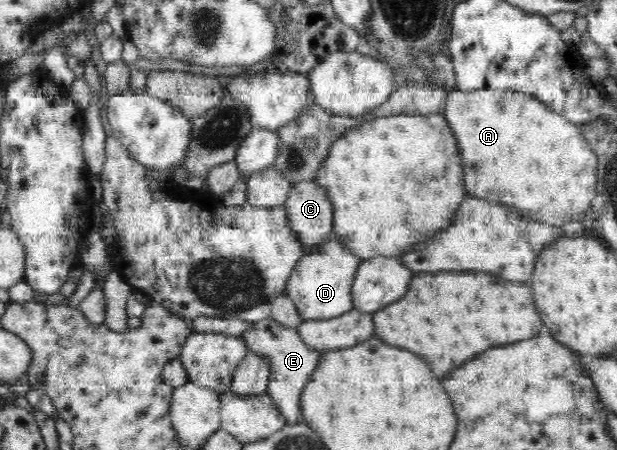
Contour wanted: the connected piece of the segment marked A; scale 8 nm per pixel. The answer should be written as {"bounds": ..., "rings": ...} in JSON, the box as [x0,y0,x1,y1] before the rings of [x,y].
{"bounds":[444,90,599,226],"rings":[[[454,90],[447,96],[444,114],[457,135],[465,161],[464,179],[469,196],[515,206],[515,210],[523,210],[523,214],[531,214],[539,222],[555,222],[555,226],[582,222],[595,198],[599,158],[581,128],[538,99],[515,91]]]}

